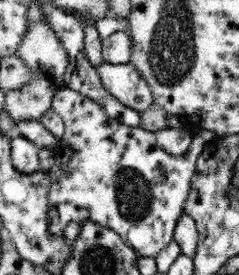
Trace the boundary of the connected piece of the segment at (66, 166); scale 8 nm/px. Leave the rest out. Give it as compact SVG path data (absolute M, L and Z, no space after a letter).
M63 87L57 90L52 96L52 108L63 118L65 131L59 138L59 144L53 149L55 157L53 167L47 170L51 180L48 196L48 204L50 205L48 211L48 233L51 235L61 235L64 233L64 229L69 222L75 222L81 225L85 220L91 220L118 233L125 240L125 243L138 253L139 258L154 258L168 243L173 241L177 221L179 221L179 217L183 213L186 213L184 207L190 191L189 185L191 185L191 178L196 168L196 161L205 145L204 139L199 134L192 134L192 142L189 149L184 154L176 156L166 152L157 145L155 132L147 131L141 127L133 128L125 126L119 123L119 121L111 119L99 104L74 89Z

